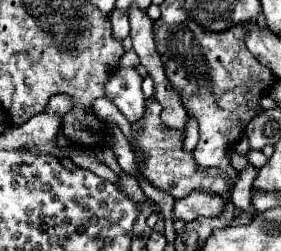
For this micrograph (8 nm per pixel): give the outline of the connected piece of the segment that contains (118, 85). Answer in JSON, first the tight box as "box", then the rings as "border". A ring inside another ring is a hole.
{"box":[105,68,145,122],"border":[[[117,68],[105,84],[105,98],[111,100],[129,122],[143,116],[145,96],[141,92],[141,76],[135,68]]]}

